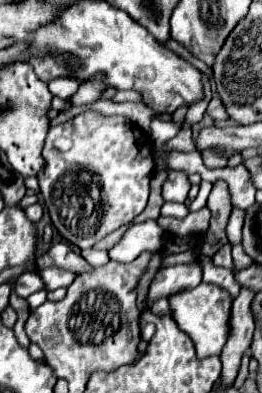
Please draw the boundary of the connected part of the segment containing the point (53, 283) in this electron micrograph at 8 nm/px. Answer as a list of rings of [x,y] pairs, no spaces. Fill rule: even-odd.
[[[47,268],[40,272],[40,276],[45,283],[45,289],[33,293],[27,298],[29,311],[34,311],[39,305],[43,304],[47,299],[47,294],[50,291],[56,290],[61,287],[69,287],[77,276],[75,273],[65,271],[59,268]],[[30,300],[39,300],[32,302]]]

